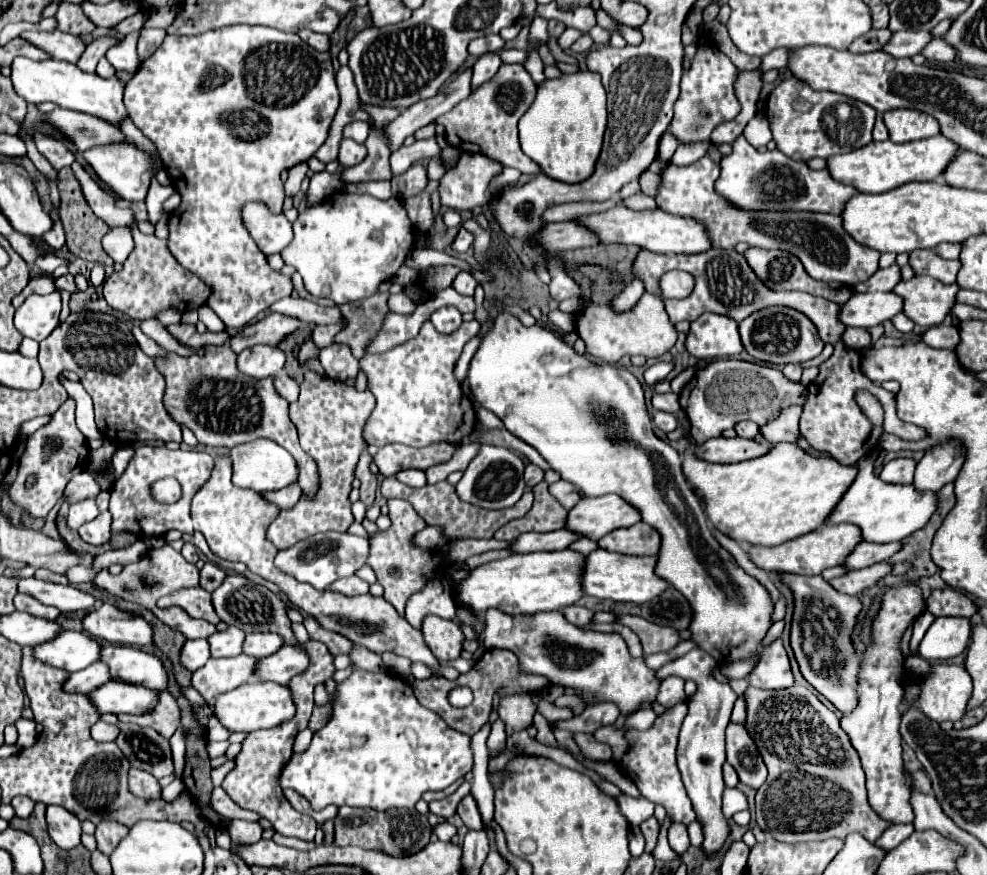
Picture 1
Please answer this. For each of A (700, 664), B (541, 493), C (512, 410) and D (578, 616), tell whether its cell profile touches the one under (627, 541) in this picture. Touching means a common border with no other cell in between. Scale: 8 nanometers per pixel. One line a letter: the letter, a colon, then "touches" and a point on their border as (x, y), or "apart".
A: apart
B: apart
C: touches (657, 533)
D: apart

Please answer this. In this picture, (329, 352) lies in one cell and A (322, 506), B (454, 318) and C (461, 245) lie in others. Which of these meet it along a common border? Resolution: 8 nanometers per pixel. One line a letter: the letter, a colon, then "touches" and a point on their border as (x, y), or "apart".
A: touches (334, 379)
B: apart
C: apart

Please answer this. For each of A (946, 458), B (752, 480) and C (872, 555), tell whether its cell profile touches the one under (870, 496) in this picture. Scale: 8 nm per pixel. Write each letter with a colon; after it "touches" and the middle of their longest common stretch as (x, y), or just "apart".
A: touches (921, 491)
B: touches (843, 494)
C: touches (880, 543)

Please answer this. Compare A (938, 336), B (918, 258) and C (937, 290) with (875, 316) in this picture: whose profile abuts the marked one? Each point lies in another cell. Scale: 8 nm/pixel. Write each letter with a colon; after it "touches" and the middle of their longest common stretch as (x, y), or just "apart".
A: apart
B: apart
C: touches (899, 299)

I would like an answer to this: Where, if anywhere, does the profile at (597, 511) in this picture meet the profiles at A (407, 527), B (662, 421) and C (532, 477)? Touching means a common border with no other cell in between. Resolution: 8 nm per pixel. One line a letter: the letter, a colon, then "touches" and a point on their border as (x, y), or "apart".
A: apart
B: apart
C: apart

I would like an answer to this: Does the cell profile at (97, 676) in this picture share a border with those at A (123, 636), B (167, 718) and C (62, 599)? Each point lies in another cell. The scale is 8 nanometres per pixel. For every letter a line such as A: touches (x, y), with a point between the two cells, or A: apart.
A: apart
B: apart
C: apart

